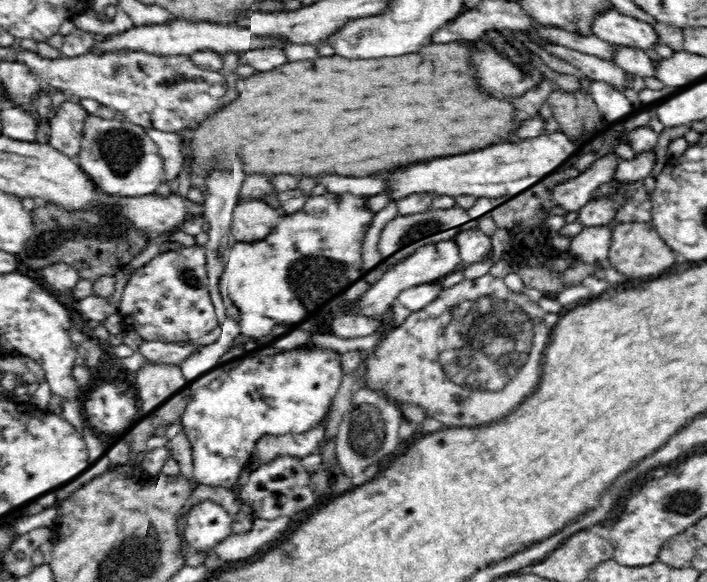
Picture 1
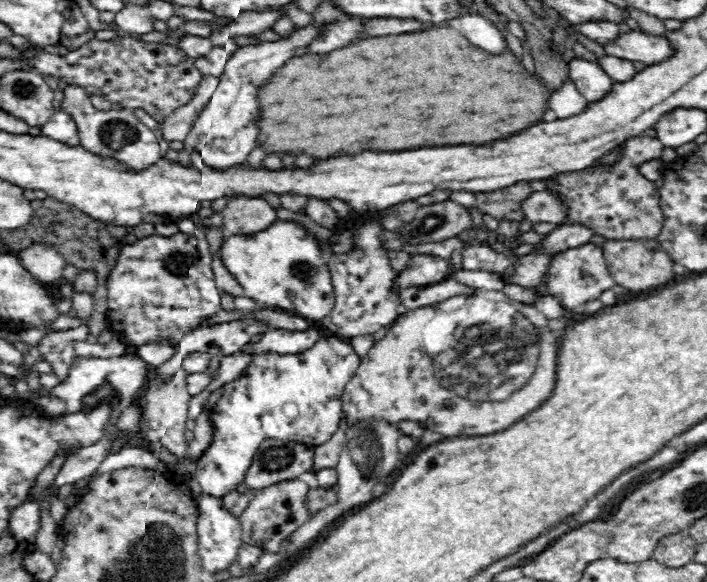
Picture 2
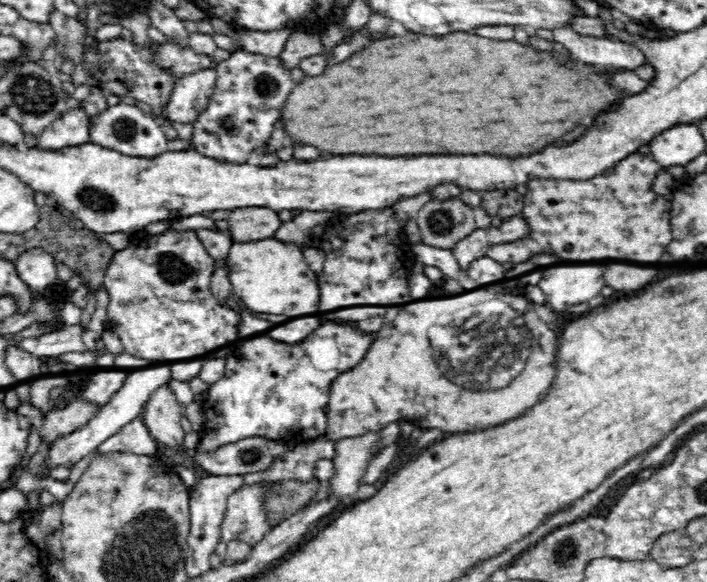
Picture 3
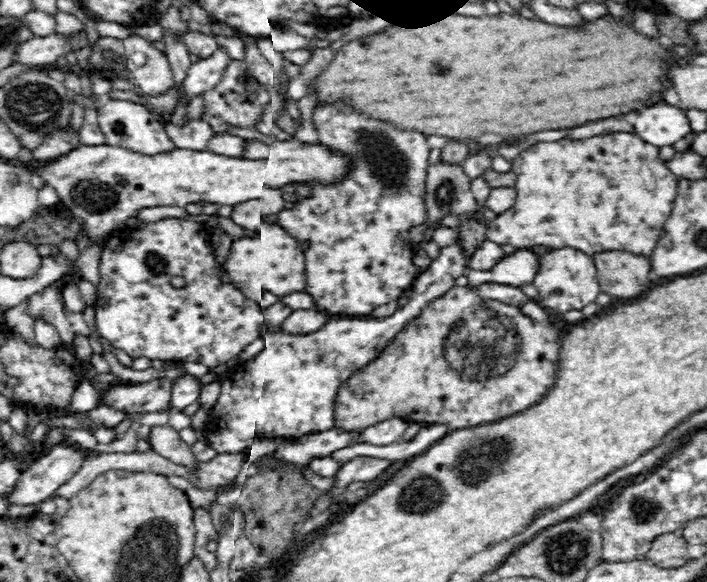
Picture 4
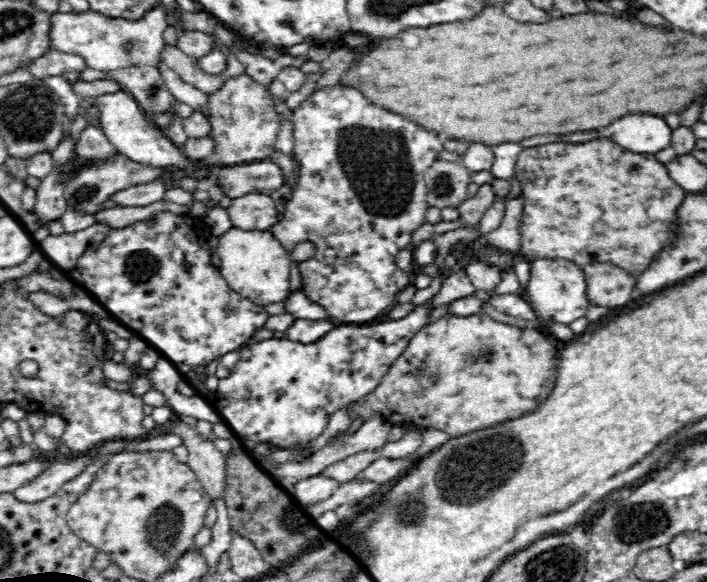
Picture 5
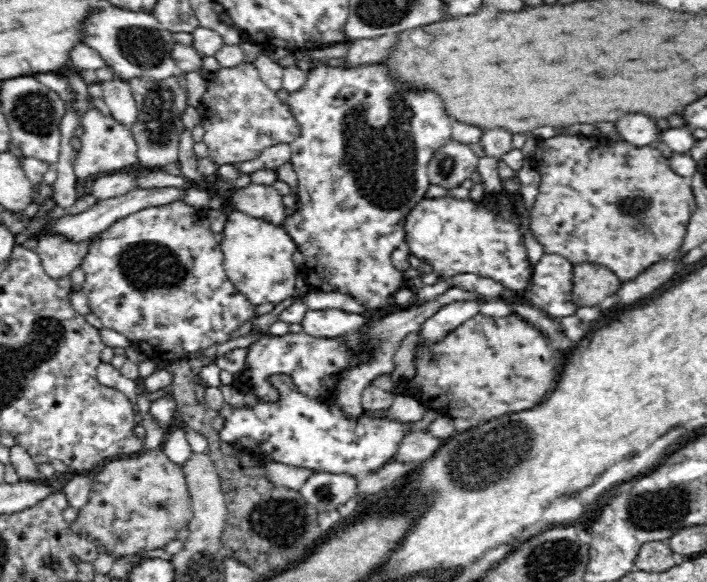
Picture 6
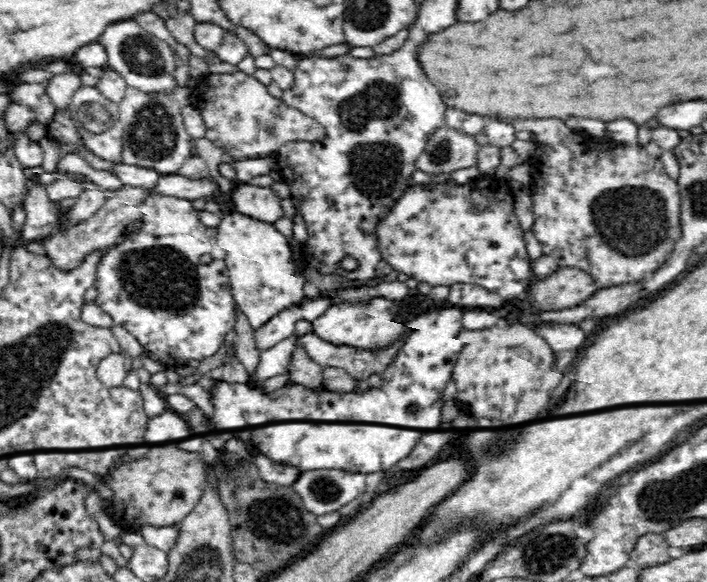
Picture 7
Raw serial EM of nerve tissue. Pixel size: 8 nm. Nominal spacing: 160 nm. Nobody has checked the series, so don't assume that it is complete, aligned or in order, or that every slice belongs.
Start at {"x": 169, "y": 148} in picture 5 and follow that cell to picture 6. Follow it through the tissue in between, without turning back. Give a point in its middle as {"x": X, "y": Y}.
{"x": 117, "y": 99}

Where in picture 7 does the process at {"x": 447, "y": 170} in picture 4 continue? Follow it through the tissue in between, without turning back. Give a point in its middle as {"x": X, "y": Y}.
{"x": 448, "y": 151}

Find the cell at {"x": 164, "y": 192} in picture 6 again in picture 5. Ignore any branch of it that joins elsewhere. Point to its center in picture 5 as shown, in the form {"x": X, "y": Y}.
{"x": 59, "y": 253}

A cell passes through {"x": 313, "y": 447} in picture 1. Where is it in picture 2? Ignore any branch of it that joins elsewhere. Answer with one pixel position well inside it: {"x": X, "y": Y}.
{"x": 273, "y": 461}

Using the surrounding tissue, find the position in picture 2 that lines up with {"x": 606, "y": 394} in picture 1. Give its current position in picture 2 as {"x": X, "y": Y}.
{"x": 617, "y": 401}

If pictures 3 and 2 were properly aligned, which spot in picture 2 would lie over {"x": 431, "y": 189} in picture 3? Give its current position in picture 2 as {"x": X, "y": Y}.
{"x": 429, "y": 179}

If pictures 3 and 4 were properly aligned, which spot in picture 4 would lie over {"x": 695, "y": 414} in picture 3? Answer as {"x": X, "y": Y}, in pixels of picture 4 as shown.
{"x": 697, "y": 417}

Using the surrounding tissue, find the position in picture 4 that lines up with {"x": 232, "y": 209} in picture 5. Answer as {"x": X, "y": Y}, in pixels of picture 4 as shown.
{"x": 239, "y": 211}

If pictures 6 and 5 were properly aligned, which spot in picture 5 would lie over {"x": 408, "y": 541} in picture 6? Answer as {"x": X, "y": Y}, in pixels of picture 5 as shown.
{"x": 399, "y": 549}

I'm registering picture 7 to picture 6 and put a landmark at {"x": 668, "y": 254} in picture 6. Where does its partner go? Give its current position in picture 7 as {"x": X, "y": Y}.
{"x": 663, "y": 258}

